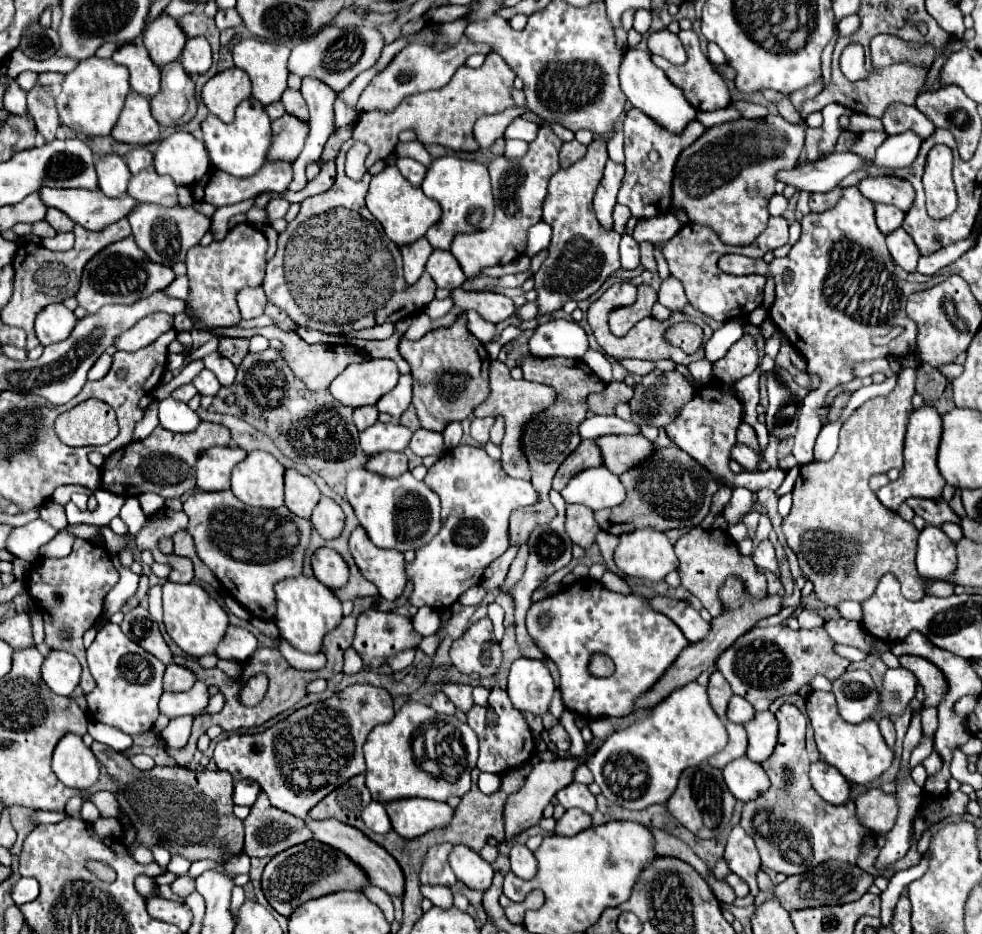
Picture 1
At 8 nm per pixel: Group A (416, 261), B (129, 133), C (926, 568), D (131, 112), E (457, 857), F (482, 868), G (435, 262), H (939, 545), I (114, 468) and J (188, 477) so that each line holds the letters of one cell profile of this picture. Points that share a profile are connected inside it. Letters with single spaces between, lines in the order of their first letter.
A
B D
C H
E F
G
I J

